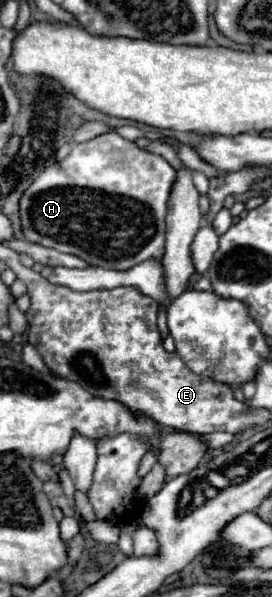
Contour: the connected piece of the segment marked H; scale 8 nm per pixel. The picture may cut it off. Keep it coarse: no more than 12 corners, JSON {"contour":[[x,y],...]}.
{"contour":[[104,133],[20,199],[32,243],[160,261],[176,169]]}

